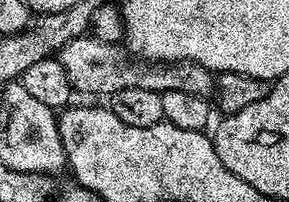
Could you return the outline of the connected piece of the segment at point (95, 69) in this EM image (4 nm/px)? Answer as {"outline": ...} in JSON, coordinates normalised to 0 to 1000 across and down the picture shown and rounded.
{"outline":[[[315,168],[228,218],[201,257],[215,342],[242,381],[253,455],[370,480],[408,441],[519,441],[522,450],[626,450],[720,490],[747,446],[747,371],[682,312],[526,312],[488,322],[426,228],[339,203]]]}

